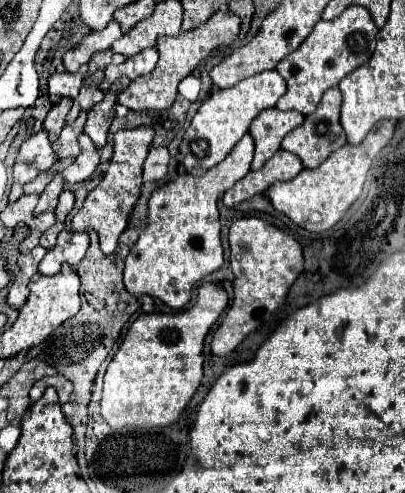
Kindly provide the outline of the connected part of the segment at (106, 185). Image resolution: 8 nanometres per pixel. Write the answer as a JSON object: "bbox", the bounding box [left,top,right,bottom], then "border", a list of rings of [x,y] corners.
{"bbox":[72,127,154,255],"border":[[[136,127],[136,129],[124,129],[114,135],[114,155],[110,161],[110,169],[106,171],[104,179],[98,187],[94,187],[82,209],[72,217],[72,229],[74,231],[88,231],[94,229],[100,237],[100,249],[104,255],[114,253],[118,245],[120,233],[128,225],[128,215],[138,201],[140,187],[142,187],[142,163],[150,151],[150,143],[154,137],[152,127]]]}

